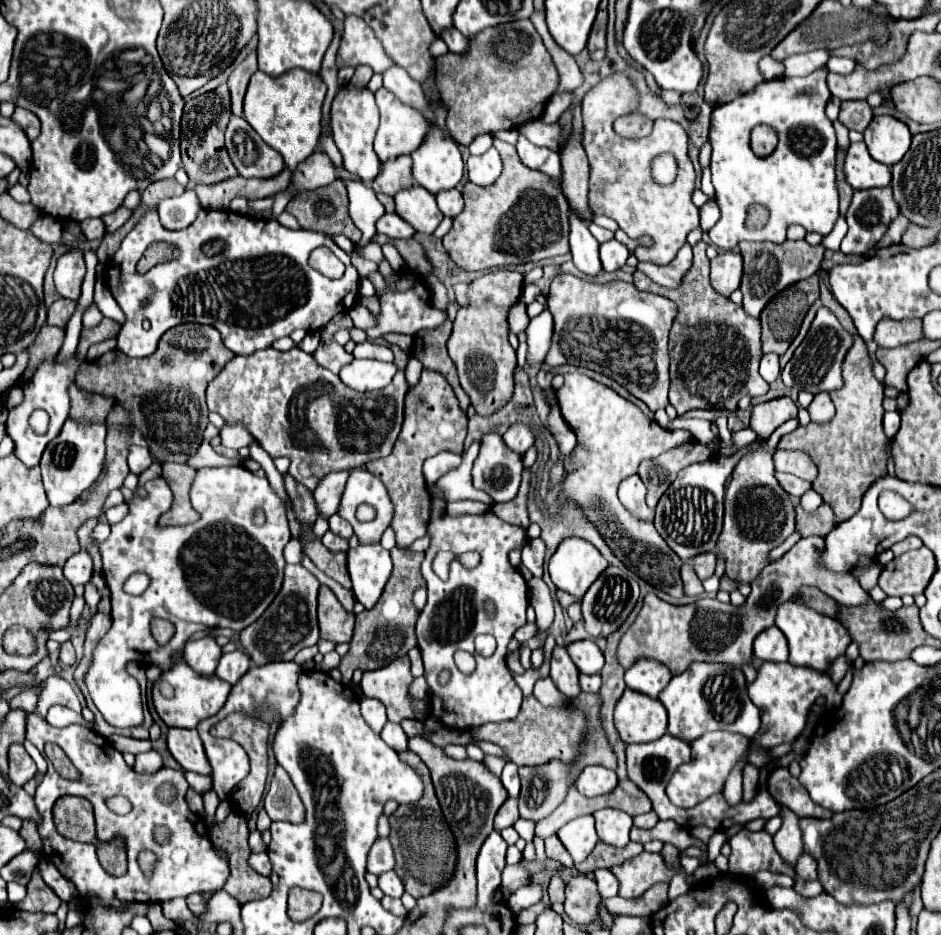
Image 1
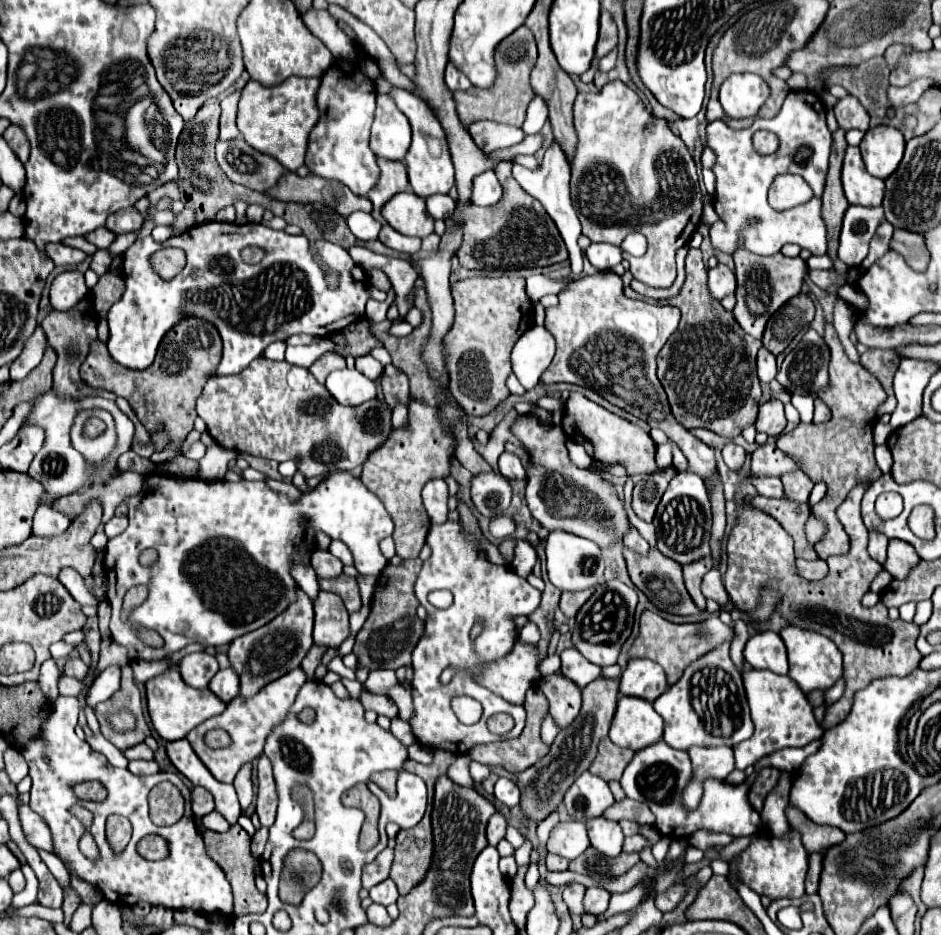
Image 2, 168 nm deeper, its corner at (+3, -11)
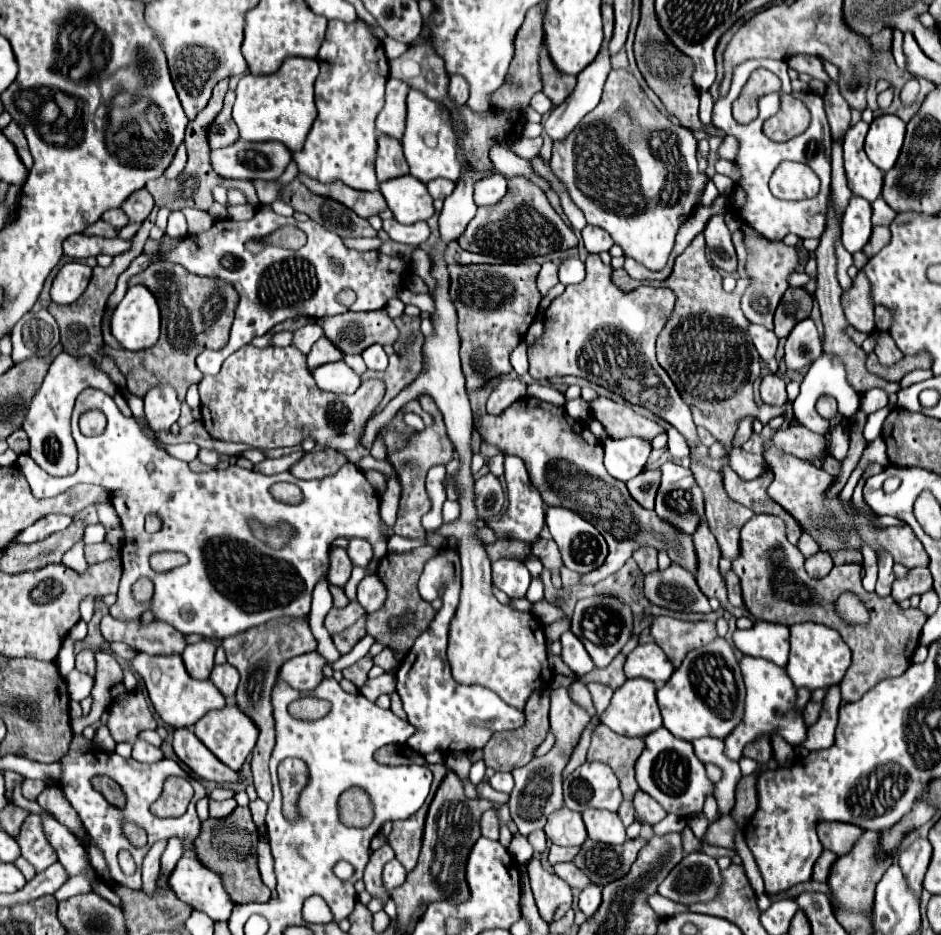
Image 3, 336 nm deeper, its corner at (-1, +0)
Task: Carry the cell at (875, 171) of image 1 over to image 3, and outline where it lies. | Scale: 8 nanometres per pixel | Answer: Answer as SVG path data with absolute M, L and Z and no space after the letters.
M859 121L845 133L843 157L847 171L847 185L853 195L859 195L867 201L875 201L883 189L883 171L877 169L863 151L863 141L869 125Z

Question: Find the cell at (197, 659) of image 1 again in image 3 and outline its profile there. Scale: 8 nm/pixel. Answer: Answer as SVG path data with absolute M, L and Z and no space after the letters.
M199 641L193 645L187 645L183 651L183 663L187 667L187 673L193 679L207 679L213 669L213 657L215 657L217 645L213 641Z

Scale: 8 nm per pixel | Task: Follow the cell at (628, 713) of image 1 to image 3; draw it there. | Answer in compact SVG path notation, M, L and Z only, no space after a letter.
M627 679L613 693L611 705L601 715L601 723L627 737L645 737L657 731L663 719L655 699L655 685L645 679Z

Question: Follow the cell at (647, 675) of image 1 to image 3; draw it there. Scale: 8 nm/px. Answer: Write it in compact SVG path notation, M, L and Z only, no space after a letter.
M657 643L637 645L625 661L627 679L643 677L653 681L657 687L665 685L673 673L673 665L667 661L667 655Z

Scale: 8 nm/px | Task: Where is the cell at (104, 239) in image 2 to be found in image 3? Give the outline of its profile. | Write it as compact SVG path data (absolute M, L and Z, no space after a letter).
M109 209L109 211L105 211L103 213L103 217L101 217L105 223L109 223L109 225L113 225L115 229L121 229L121 227L125 227L127 223L129 223L129 219L127 219L127 215L125 213L121 213L121 209Z

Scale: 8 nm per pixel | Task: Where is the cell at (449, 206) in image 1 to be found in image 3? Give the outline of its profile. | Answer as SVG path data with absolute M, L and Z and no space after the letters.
M435 179L435 181L427 183L427 189L429 189L429 193L431 193L433 199L441 199L443 201L445 197L449 197L453 193L455 183L449 181L449 179Z

